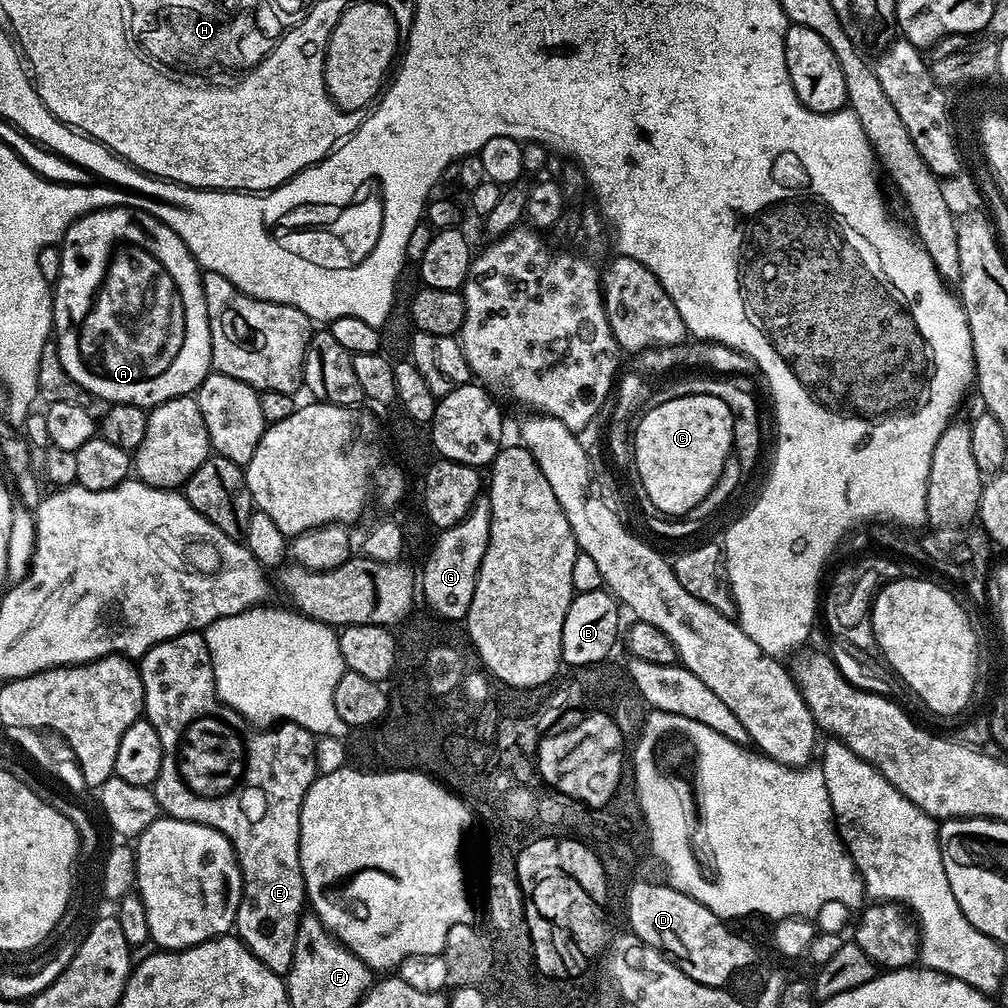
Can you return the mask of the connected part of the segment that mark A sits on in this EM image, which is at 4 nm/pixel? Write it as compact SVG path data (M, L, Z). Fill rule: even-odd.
M100 208L97 212L79 216L66 230L59 249L62 274L54 282L52 322L58 358L62 358L66 374L70 374L70 378L74 378L74 382L78 382L78 386L83 388L89 397L97 396L100 400L108 400L109 405L133 404L151 410L167 400L195 393L212 368L212 335L204 297L202 269L190 254L186 242L182 242L182 238L178 238L178 234L170 230L170 226L150 214L139 212L136 208Z

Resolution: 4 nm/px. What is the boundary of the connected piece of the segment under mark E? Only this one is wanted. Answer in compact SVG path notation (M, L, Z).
M187 632L154 646L145 656L139 657L138 667L142 678L142 686L144 687L143 715L152 723L154 730L158 730L158 738L162 742L162 750L164 751L160 773L154 785L156 800L167 815L174 817L176 820L189 820L195 824L210 826L221 832L232 844L232 848L236 852L236 860L240 863L240 877L244 879L240 905L236 911L235 935L239 936L243 944L267 968L286 974L294 962L294 938L298 938L298 922L306 912L306 893L304 879L302 878L302 866L300 865L300 811L302 810L302 802L306 798L306 790L318 775L318 769L316 769L317 737L302 726L287 722L277 723L267 730L253 730L246 723L243 716L239 716L230 706L222 703L216 693L210 650L200 632Z

